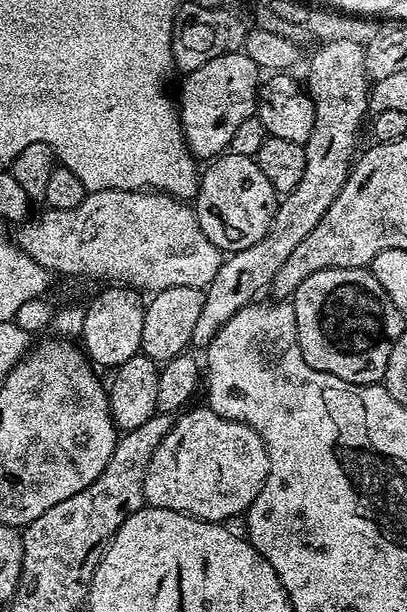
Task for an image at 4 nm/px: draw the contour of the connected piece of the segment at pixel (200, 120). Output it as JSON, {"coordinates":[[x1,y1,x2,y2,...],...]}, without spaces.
{"coordinates":[[238,52,208,60,203,68,195,68,195,72,184,75,183,81,185,83,181,86,179,113,185,142,194,158,212,160,228,151,231,136,235,136,235,128,239,128,243,120,254,117,259,71,248,54]]}

